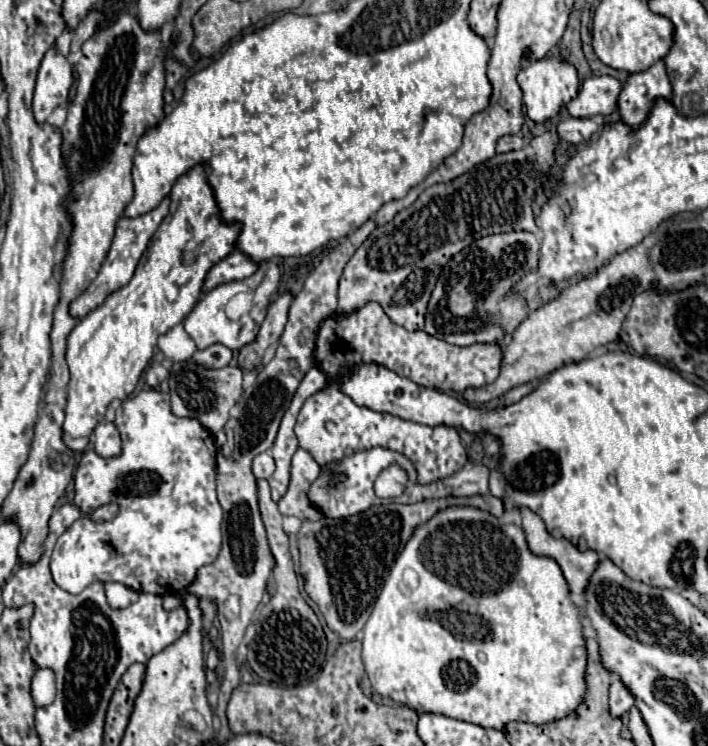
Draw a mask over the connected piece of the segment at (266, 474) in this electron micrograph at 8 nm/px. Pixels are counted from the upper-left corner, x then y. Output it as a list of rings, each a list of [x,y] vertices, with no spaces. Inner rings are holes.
[[[262,452],[252,460],[252,472],[254,472],[256,478],[270,478],[270,474],[274,472],[270,452]]]

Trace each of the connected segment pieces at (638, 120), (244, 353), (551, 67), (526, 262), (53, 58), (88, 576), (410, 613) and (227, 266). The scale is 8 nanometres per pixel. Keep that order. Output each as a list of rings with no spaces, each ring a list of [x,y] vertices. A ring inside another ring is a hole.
[[[656,62],[646,72],[632,74],[628,78],[618,100],[620,120],[632,130],[638,130],[638,126],[646,122],[656,98],[672,100],[672,86],[664,62]]]
[[[282,294],[270,304],[268,314],[266,314],[266,318],[264,318],[264,322],[260,326],[260,332],[258,332],[256,340],[252,344],[242,346],[240,352],[238,352],[238,366],[242,370],[256,370],[262,364],[264,352],[268,350],[270,344],[274,344],[280,338],[280,334],[282,334],[282,330],[286,326],[290,302],[292,302],[290,294]],[[250,354],[256,354],[256,360],[246,360]]]
[[[524,58],[522,70],[518,74],[518,84],[524,92],[526,114],[534,122],[546,122],[550,118],[556,118],[560,108],[564,108],[566,102],[576,98],[578,86],[580,86],[574,66],[564,62],[562,58],[556,58],[556,60],[546,58],[546,60],[538,60],[538,62],[530,62],[528,58]]]
[[[530,232],[492,234],[472,242],[444,266],[428,302],[424,330],[458,346],[498,342],[506,334],[512,334],[528,316],[526,300],[512,288],[522,274],[536,270],[538,250],[540,244]]]
[[[50,48],[40,62],[36,78],[36,90],[32,102],[32,112],[36,122],[44,122],[56,106],[68,102],[72,80],[74,80],[72,64],[68,62],[68,58],[56,54],[56,50]]]
[[[142,390],[126,398],[116,410],[114,426],[122,438],[122,452],[114,458],[100,458],[96,452],[84,452],[74,472],[72,502],[82,510],[82,518],[74,522],[58,540],[50,560],[54,582],[80,594],[94,580],[120,582],[132,590],[158,596],[188,588],[198,568],[212,564],[222,544],[222,508],[216,498],[216,450],[214,436],[196,418],[178,418],[170,410],[170,396],[158,390]],[[102,504],[118,504],[118,514],[110,522],[94,522],[90,514]]]
[[[454,506],[438,512],[432,520],[418,526],[408,540],[406,548],[398,556],[390,576],[374,604],[374,610],[364,626],[362,638],[362,662],[366,674],[374,686],[374,690],[384,696],[392,698],[394,702],[406,704],[416,712],[432,712],[442,714],[448,718],[480,724],[484,728],[502,730],[508,722],[530,722],[530,724],[546,724],[566,714],[572,714],[586,696],[586,640],[582,634],[582,622],[578,614],[578,606],[570,600],[568,584],[562,576],[560,566],[546,556],[536,556],[530,552],[522,528],[514,524],[504,524],[502,520],[494,518],[490,512],[470,508],[470,506]]]
[[[234,250],[208,272],[206,282],[204,282],[204,292],[212,290],[224,282],[244,280],[244,278],[252,276],[258,270],[258,266],[260,266],[258,262],[250,262],[250,258],[246,258],[246,254],[238,254],[238,250]]]

